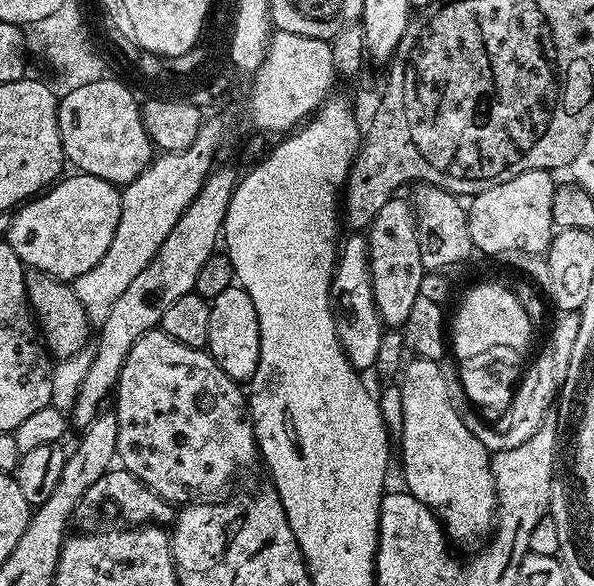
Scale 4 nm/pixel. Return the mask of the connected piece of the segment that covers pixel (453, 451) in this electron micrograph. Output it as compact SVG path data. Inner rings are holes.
M413 357L403 367L398 385L402 392L404 417L398 442L404 449L407 493L432 509L453 543L483 539L489 533L496 513L496 485L490 451L466 428L462 417L454 410L439 361Z

